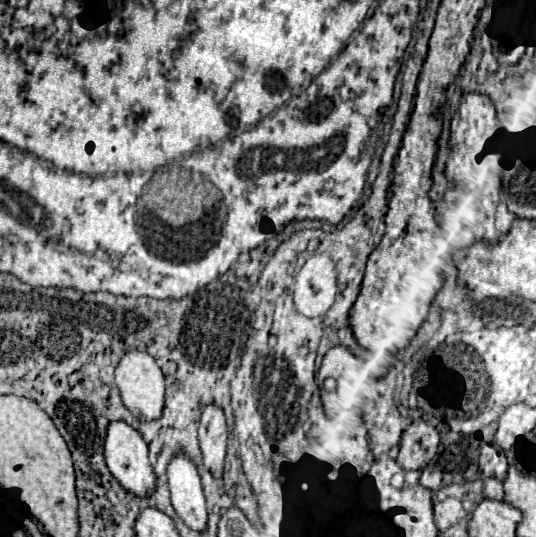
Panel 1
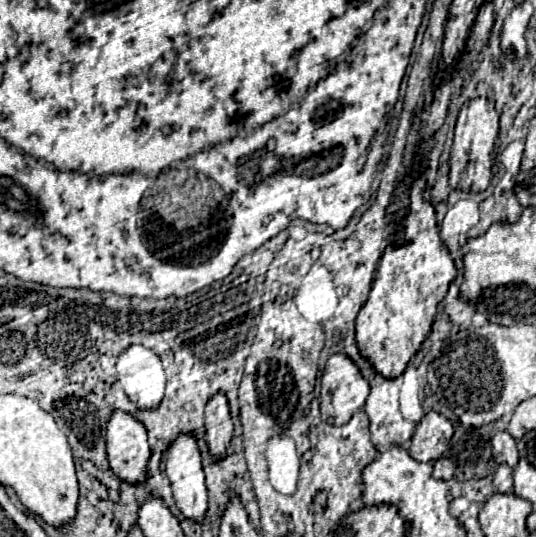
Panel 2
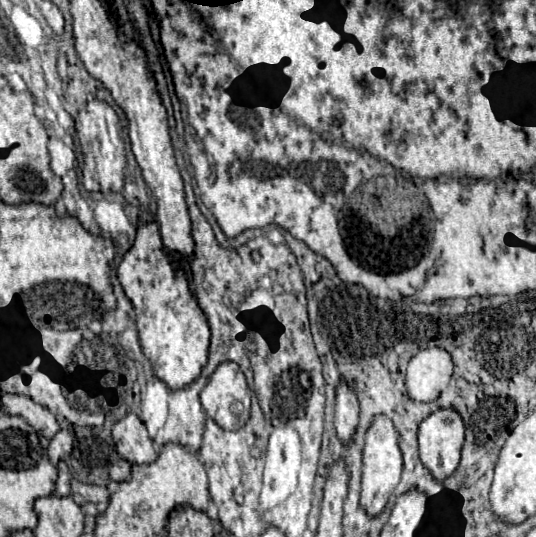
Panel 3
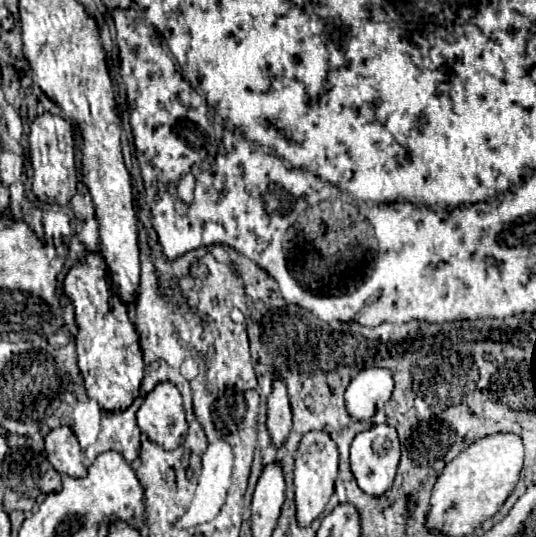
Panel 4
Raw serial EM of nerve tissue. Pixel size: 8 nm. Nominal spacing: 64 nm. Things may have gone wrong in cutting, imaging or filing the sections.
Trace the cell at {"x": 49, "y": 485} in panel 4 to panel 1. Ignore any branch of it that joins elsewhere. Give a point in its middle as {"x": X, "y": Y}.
{"x": 430, "y": 477}

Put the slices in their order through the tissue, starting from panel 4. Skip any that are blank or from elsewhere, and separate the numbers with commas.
4, 3, 2, 1

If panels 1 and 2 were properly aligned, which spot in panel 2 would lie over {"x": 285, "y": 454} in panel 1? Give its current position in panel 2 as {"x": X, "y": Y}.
{"x": 288, "y": 456}

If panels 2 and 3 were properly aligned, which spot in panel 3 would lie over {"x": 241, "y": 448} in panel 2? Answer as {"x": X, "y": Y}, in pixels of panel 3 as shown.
{"x": 324, "y": 453}

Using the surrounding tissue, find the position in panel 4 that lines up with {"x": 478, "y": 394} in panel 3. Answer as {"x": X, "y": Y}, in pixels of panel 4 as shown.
{"x": 413, "y": 422}

